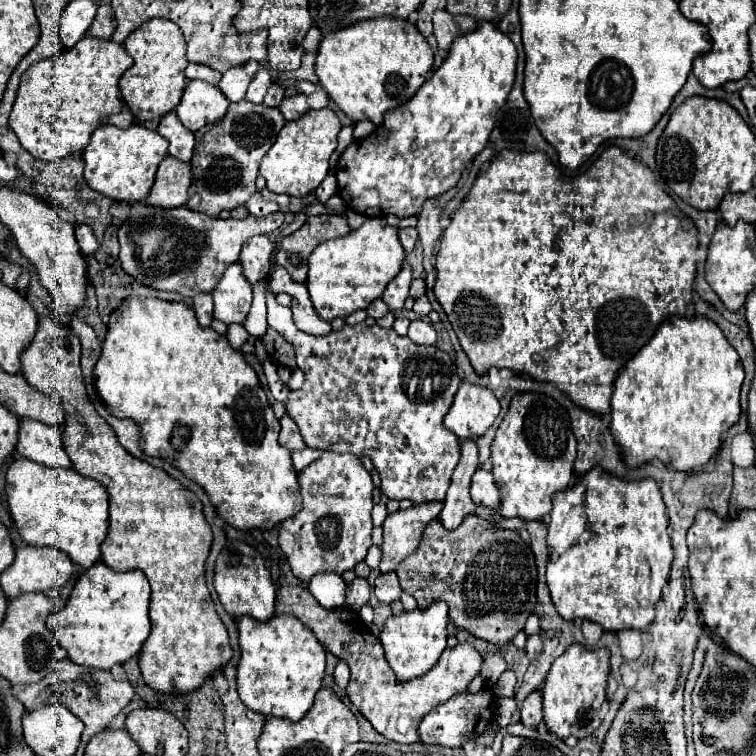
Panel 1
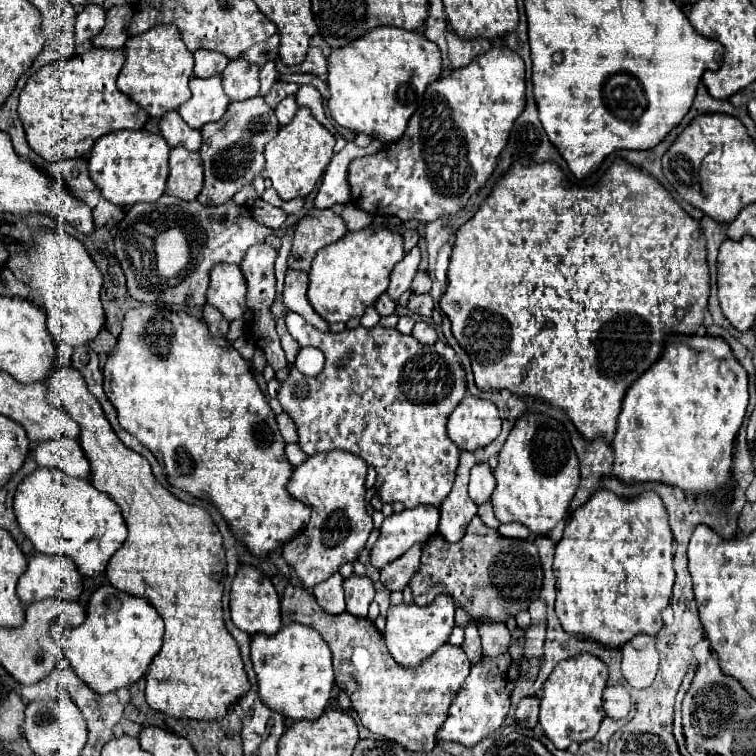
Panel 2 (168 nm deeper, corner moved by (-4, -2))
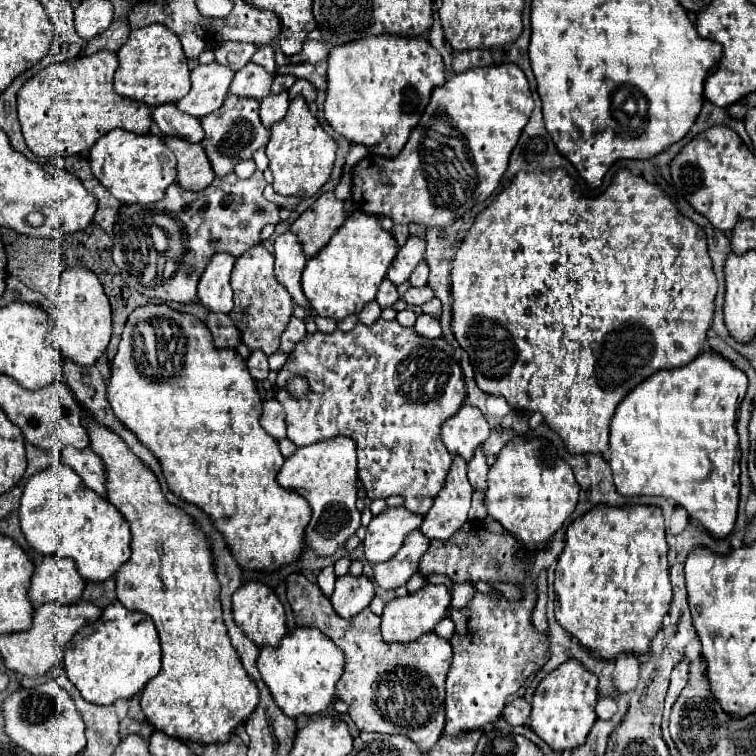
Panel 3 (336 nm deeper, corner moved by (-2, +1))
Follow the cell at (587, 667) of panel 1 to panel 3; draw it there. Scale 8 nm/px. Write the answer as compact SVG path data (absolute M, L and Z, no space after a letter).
M568 660L564 662L562 666L558 666L554 672L550 672L538 686L536 686L536 692L534 692L534 698L532 698L532 714L530 714L530 720L528 720L528 726L552 748L552 750L574 750L578 748L580 744L584 744L588 732L592 730L594 722L596 722L596 702L598 702L598 676L590 670L586 670L582 666L582 662L578 660Z

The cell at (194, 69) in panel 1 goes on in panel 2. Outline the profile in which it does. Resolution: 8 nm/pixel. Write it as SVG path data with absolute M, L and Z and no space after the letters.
M208 49L194 51L194 75L196 77L208 77L214 73L222 73L226 65L228 65L228 57L218 55L216 51L208 51Z

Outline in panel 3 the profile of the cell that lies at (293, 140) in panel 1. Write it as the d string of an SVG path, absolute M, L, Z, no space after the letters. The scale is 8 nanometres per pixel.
M296 96L290 102L288 114L270 128L270 134L272 136L266 146L266 156L270 160L270 170L274 174L272 182L274 190L282 196L298 196L298 198L314 196L330 176L338 148L334 138L310 114L308 104L302 96Z

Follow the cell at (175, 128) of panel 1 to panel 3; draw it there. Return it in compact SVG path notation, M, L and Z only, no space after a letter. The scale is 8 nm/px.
M162 104L154 108L152 118L164 136L180 136L188 142L200 142L204 138L200 120L180 112L176 104Z

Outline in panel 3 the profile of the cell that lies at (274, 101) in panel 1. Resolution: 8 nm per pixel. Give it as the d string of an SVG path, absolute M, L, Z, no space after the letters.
M274 74L270 94L280 94L280 92L288 90L294 82L296 82L296 76L292 76L292 74Z

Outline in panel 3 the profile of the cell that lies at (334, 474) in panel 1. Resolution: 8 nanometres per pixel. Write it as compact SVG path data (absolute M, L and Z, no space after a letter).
M334 436L330 440L298 448L290 458L286 458L276 478L282 488L304 496L312 508L312 520L304 534L304 550L314 550L320 558L332 556L362 526L360 512L356 510L356 444L350 438Z

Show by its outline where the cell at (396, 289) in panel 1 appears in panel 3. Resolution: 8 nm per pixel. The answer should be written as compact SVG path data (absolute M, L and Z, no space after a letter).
M410 236L410 240L398 250L398 256L394 258L386 278L394 286L400 286L402 282L406 282L410 278L410 274L414 272L416 264L424 258L424 248L426 248L426 242L422 238Z

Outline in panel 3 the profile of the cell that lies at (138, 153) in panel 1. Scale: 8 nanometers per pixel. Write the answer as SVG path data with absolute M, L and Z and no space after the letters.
M116 128L102 136L90 150L90 168L100 184L124 204L150 204L164 196L164 190L176 180L176 160L160 136L134 134Z

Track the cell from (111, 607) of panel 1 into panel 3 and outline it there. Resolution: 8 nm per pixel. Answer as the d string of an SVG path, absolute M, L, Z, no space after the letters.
M120 602L106 606L94 624L78 630L64 652L68 678L80 690L82 698L94 704L112 704L118 698L138 694L158 674L160 660L160 638L150 616L128 610Z

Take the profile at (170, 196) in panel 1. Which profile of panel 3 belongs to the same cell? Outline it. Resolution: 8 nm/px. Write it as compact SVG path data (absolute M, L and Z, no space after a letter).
M168 136L164 142L178 158L176 182L184 190L192 190L192 192L202 190L214 180L210 162L206 160L206 154L202 152L200 144L192 144L192 142L176 138L176 136Z

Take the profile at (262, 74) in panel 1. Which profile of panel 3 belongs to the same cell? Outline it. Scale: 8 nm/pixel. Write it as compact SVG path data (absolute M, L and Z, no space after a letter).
M262 46L262 48L258 48L258 52L254 54L252 62L264 66L270 74L274 74L274 70L276 70L276 66L274 66L274 50L272 50L270 46Z

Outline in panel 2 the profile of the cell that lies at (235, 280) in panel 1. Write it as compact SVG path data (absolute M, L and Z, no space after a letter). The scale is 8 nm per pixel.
M220 263L210 271L206 303L222 311L228 321L240 319L246 311L246 281L238 265Z

